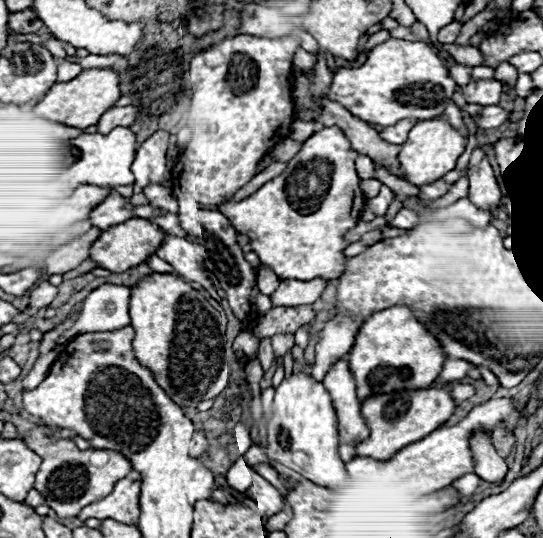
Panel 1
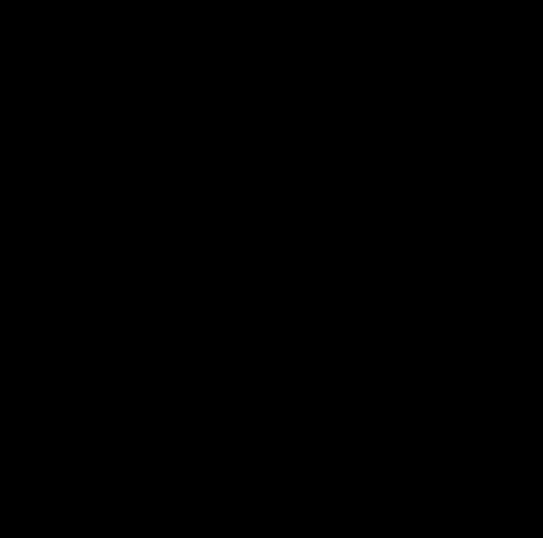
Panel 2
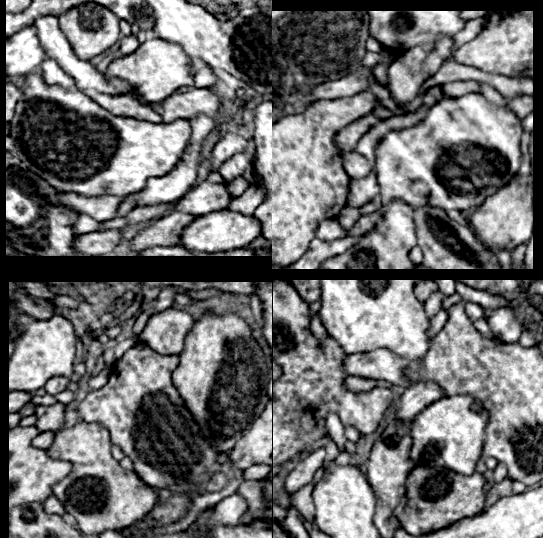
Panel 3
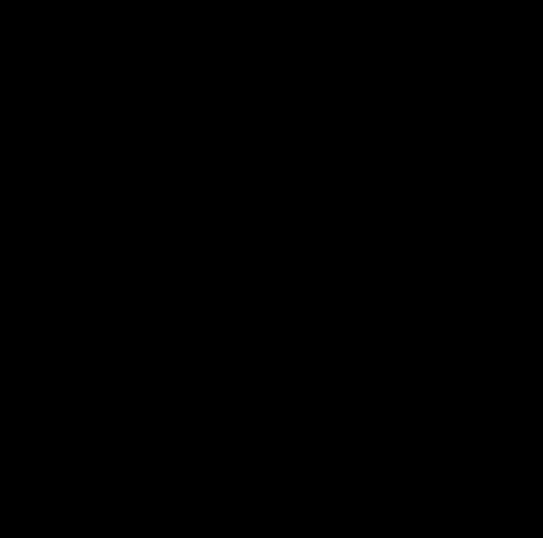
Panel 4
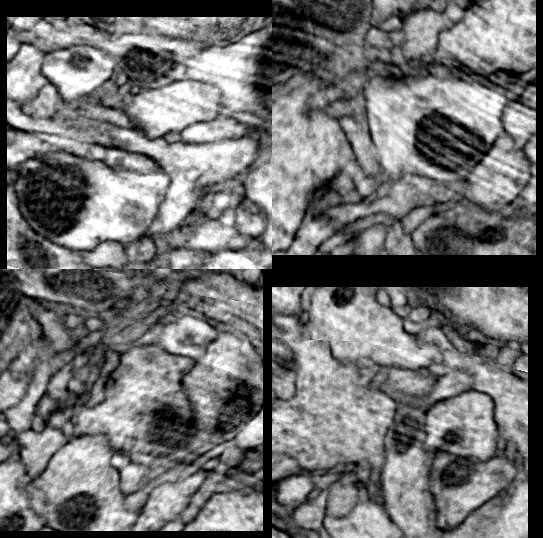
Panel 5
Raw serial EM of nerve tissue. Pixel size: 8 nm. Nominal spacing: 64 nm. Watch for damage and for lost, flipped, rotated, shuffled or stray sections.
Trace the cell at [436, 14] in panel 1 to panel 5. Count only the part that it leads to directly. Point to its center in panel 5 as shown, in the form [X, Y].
[507, 33]

